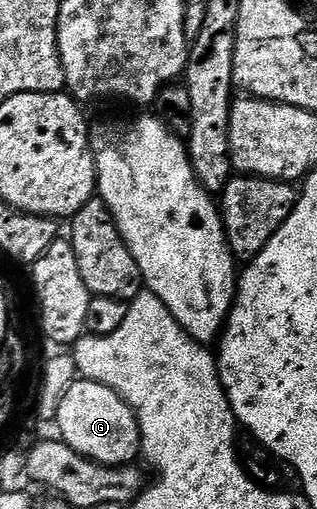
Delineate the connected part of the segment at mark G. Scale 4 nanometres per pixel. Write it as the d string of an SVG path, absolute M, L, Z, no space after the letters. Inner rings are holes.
M76 380L66 388L57 408L55 426L61 429L60 441L75 448L75 452L79 452L84 458L90 458L92 462L102 462L105 466L124 466L132 463L133 457L135 459L138 457L141 449L141 433L137 427L137 417L133 415L133 410L109 386L98 382Z

